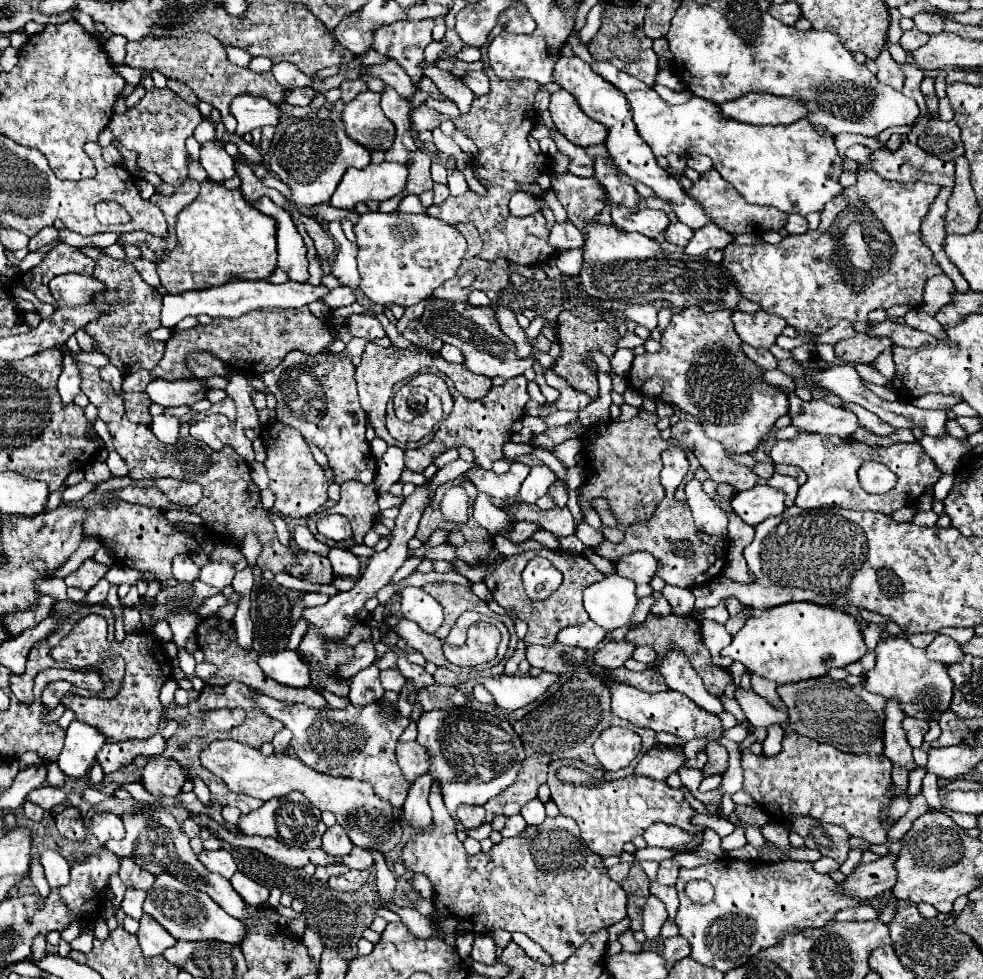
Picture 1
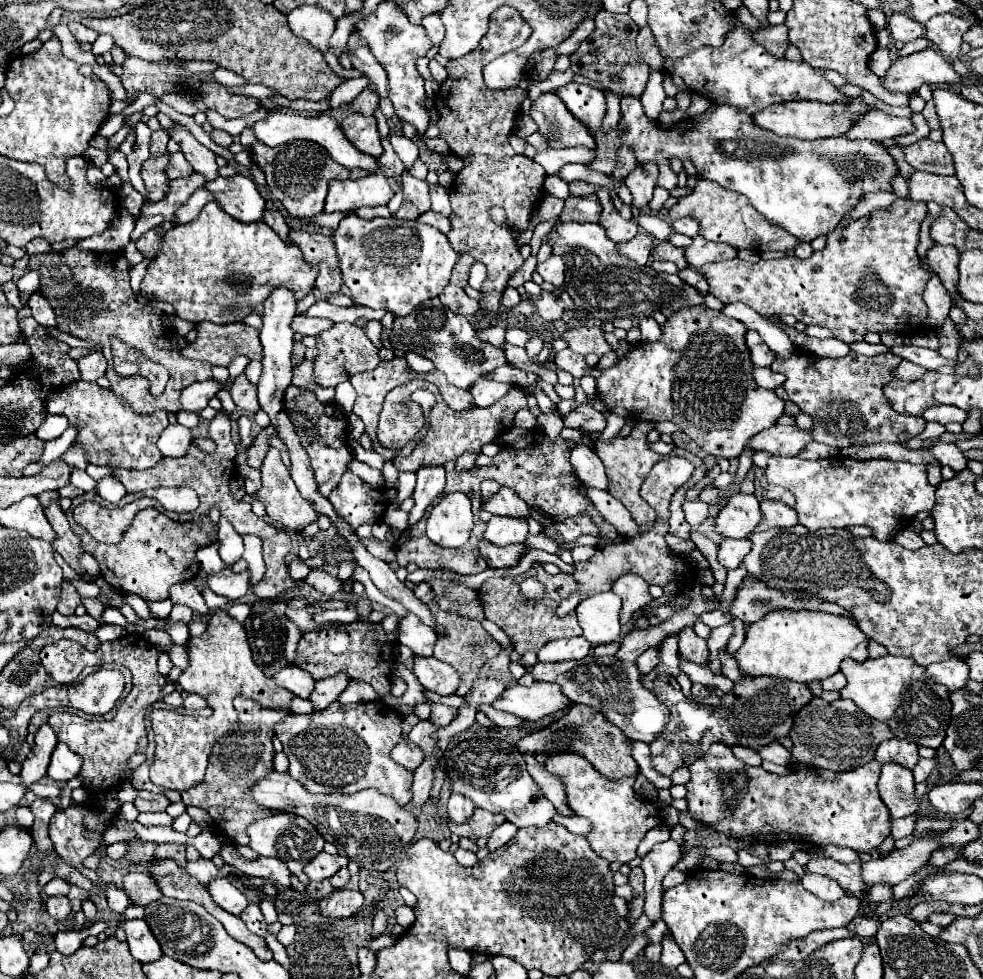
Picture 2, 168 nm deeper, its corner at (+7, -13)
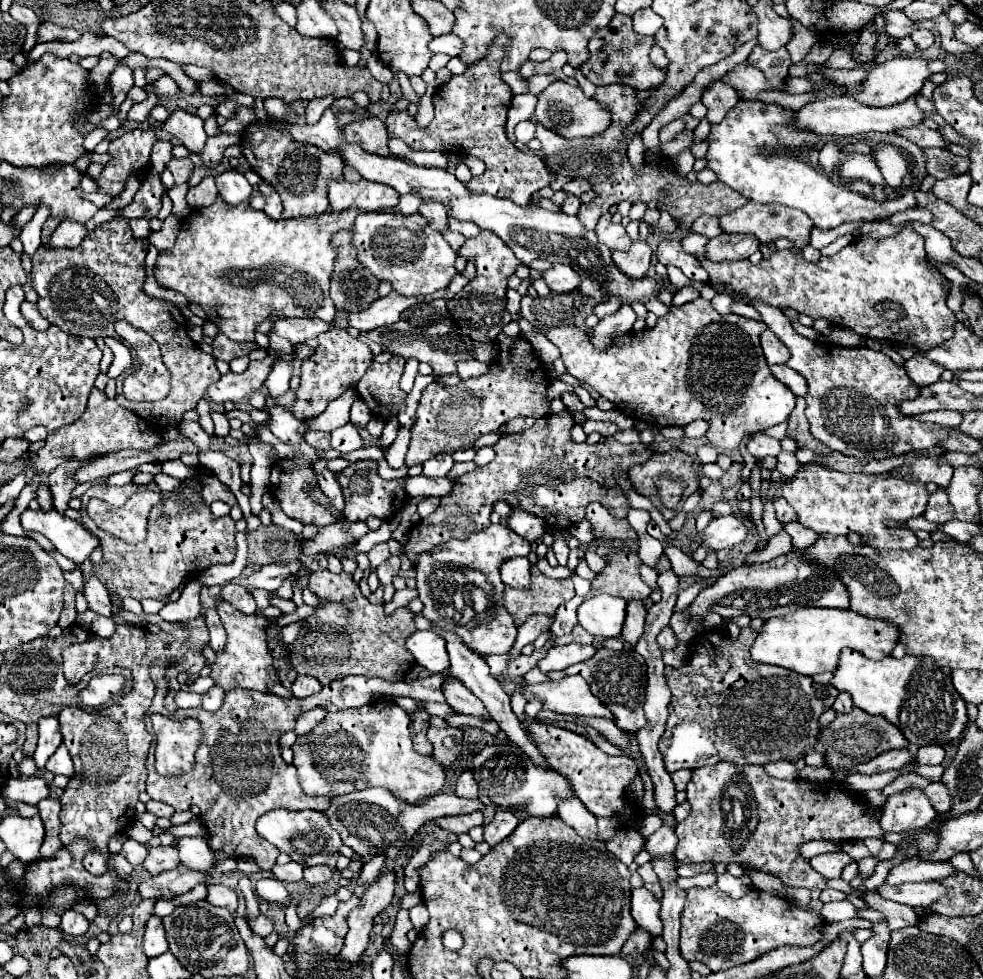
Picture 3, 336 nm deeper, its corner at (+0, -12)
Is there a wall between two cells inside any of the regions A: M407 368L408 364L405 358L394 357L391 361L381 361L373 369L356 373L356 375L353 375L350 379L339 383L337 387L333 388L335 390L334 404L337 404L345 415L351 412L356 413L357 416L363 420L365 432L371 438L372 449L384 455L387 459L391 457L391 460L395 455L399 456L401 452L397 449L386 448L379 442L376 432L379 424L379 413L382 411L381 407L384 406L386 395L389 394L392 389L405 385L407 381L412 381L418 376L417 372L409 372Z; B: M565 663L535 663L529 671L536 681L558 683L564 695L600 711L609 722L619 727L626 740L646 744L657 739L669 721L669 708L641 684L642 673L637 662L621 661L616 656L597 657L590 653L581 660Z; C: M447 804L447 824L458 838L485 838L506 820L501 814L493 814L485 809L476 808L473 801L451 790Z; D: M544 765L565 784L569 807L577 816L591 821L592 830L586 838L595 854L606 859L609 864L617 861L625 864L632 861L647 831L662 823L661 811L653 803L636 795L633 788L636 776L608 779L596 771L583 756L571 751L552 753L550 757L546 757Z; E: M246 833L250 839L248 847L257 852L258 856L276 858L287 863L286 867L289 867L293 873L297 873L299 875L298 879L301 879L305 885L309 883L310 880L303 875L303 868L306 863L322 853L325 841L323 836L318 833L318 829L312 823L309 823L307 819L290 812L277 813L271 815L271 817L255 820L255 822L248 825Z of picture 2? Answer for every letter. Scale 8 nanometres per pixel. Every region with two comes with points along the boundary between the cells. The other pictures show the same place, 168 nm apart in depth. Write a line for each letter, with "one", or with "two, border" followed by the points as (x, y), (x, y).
A: two, border (350, 379), (349, 382), (356, 394), (352, 411)
B: one
C: two, border (475, 807), (470, 816), (461, 823), (448, 818)
D: one
E: one

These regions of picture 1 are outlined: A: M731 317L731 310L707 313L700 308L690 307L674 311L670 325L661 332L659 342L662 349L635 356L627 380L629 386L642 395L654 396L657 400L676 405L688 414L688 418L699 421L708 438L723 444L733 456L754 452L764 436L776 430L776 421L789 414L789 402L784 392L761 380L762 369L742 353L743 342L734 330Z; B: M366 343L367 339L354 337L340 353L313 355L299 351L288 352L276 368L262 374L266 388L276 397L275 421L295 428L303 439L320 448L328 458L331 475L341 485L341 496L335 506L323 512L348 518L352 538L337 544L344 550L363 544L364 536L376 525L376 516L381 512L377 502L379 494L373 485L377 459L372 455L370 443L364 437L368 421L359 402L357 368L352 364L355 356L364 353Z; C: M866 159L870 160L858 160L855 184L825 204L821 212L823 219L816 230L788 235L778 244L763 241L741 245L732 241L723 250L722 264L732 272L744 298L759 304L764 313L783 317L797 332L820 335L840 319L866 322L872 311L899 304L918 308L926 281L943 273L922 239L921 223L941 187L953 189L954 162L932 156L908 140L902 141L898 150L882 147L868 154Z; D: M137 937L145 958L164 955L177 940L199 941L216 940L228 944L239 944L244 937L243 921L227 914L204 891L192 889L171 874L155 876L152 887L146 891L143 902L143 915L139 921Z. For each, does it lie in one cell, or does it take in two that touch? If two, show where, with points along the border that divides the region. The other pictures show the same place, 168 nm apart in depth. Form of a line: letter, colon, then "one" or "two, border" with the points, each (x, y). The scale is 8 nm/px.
A: one
B: two, border (341, 485), (346, 480), (356, 480), (365, 485), (372, 485)
C: two, border (859, 169), (871, 169), (885, 179), (902, 182), (920, 181), (935, 183), (940, 187)
D: two, border (143, 913), (147, 913), (157, 921), (176, 940)

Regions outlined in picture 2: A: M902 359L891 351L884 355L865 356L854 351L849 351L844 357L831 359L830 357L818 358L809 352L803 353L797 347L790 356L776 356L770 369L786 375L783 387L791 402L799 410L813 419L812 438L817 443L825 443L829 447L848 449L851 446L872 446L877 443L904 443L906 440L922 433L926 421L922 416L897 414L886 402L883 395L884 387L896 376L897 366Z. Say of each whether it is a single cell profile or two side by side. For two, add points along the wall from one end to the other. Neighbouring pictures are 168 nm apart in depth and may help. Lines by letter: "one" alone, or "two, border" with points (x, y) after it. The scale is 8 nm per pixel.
A: one

